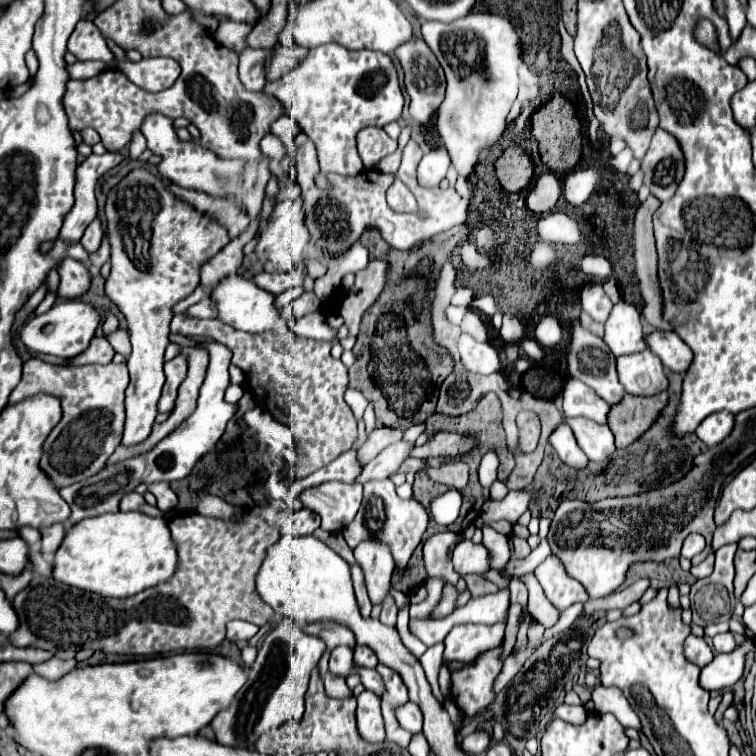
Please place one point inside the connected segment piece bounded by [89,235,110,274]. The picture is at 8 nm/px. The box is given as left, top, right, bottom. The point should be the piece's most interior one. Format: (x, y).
(102, 255)

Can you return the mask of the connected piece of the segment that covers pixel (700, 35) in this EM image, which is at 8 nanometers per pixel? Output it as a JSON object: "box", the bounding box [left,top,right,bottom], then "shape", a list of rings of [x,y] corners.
{"box":[695,20,719,52],"shape":[[[699,20],[697,28],[695,28],[695,38],[703,46],[707,46],[707,48],[711,48],[715,52],[719,50],[716,29],[711,20]]]}

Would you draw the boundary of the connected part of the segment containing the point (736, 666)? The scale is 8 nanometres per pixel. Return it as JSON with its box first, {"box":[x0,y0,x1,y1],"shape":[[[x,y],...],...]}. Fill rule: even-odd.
{"box":[701,638,755,692],"shape":[[[747,638],[741,646],[737,646],[729,654],[717,654],[703,670],[701,670],[701,686],[709,692],[721,690],[725,686],[733,686],[745,670],[745,654],[755,650],[755,642]]]}

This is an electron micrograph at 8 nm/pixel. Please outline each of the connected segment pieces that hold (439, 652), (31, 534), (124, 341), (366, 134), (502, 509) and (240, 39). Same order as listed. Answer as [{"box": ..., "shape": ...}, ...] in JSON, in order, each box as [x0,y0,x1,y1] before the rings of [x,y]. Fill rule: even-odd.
[{"box":[419,642,445,702],"shape":[[[443,642],[427,648],[427,652],[419,658],[419,662],[421,662],[421,666],[425,668],[425,674],[427,674],[427,680],[429,680],[431,688],[433,688],[433,694],[443,702],[445,698],[443,698],[443,694],[441,694],[441,690],[439,690],[439,684],[437,684],[439,666],[443,664]]]},{"box":[17,526,41,546],"shape":[[[23,526],[23,530],[17,530],[17,534],[29,544],[29,546],[33,546],[33,544],[37,544],[39,540],[41,540],[41,534],[39,534],[39,530],[35,530],[35,528],[27,528],[27,526]]]},{"box":[109,330,131,354],"shape":[[[117,330],[115,334],[111,334],[109,336],[109,344],[117,350],[117,352],[121,352],[121,354],[129,354],[129,350],[131,350],[131,344],[129,344],[129,334],[125,332],[125,330]]]},{"box":[357,126,397,168],"shape":[[[369,126],[357,134],[357,150],[367,168],[373,168],[383,156],[391,154],[397,147],[397,140],[391,140],[383,128]]]},{"box":[481,492,531,522],"shape":[[[509,492],[503,500],[485,500],[481,508],[481,518],[485,522],[495,522],[495,520],[507,520],[507,522],[517,522],[517,518],[529,508],[531,494],[527,492]]]},{"box":[215,20,253,54],"shape":[[[223,20],[215,32],[215,40],[229,48],[231,52],[241,54],[247,48],[247,34],[253,30],[253,24],[245,24],[245,22],[231,22],[231,20]]]}]

